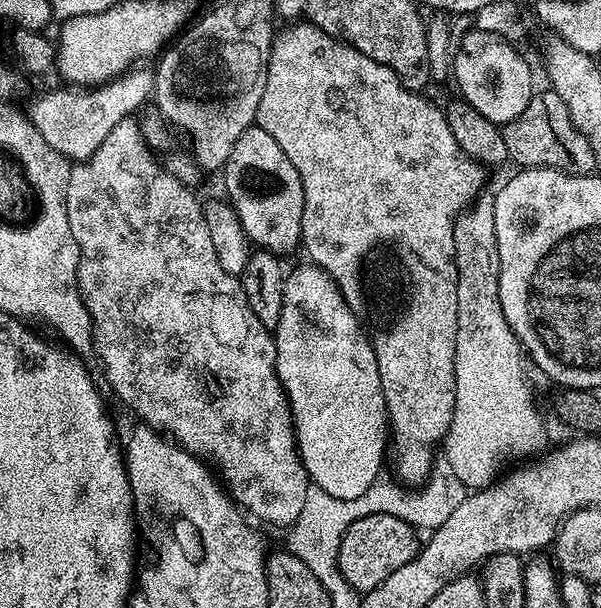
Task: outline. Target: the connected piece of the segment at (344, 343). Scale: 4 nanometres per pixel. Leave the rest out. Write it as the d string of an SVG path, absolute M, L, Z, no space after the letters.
M305 262L302 268L290 271L285 277L283 286L283 310L279 314L279 322L275 329L275 339L277 342L277 376L281 380L281 385L285 391L285 397L289 399L289 409L293 415L293 435L297 438L297 452L301 456L301 465L305 467L305 473L309 475L312 487L319 490L327 490L331 498L359 498L368 490L374 482L382 475L381 463L387 460L387 429L389 428L389 418L385 410L385 399L383 398L383 386L379 378L379 366L375 362L373 345L369 342L369 337L363 331L362 321L357 319L343 294L335 286L335 282L325 273L322 268L318 268L312 262Z

